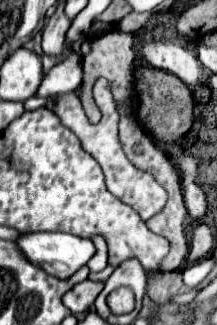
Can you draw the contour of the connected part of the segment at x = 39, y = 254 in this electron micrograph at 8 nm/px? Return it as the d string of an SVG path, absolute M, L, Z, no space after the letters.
M28 232L16 242L26 260L56 278L70 278L96 252L94 244L64 232Z

